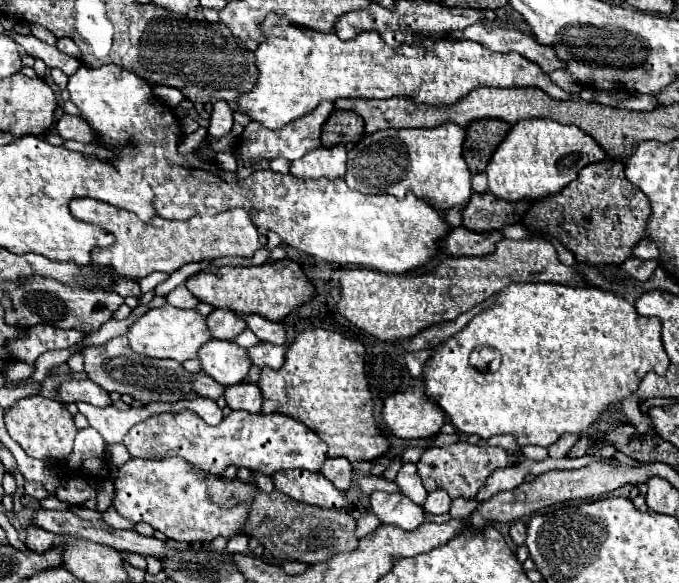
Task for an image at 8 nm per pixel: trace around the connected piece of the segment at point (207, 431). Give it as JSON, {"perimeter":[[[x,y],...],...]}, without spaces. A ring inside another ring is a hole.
{"perimeter":[[[189,410],[151,416],[149,420],[139,422],[133,428],[133,436],[123,438],[123,444],[133,458],[163,460],[179,456],[199,474],[207,476],[223,476],[227,466],[247,468],[265,476],[291,468],[321,472],[323,462],[327,460],[327,444],[303,422],[285,414],[249,414],[243,410],[231,412],[217,426],[205,424]]]}

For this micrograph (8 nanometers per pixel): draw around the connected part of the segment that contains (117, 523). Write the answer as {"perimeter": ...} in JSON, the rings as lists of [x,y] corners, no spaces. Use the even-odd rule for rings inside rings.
{"perimeter":[[[109,506],[103,512],[103,522],[107,522],[111,528],[117,528],[117,530],[133,530],[133,522],[125,520],[113,506]]]}

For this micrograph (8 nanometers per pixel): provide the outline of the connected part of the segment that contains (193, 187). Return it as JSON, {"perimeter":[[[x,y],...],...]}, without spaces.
{"perimeter":[[[115,64],[101,66],[101,68],[79,68],[73,76],[69,76],[67,84],[71,92],[71,102],[83,112],[83,120],[93,126],[97,132],[93,144],[105,146],[117,152],[117,158],[111,162],[115,168],[121,170],[141,170],[155,190],[157,204],[155,210],[159,216],[169,220],[189,220],[191,216],[199,214],[219,214],[223,210],[243,206],[253,214],[255,226],[267,234],[269,230],[277,232],[287,246],[293,246],[309,256],[321,258],[331,264],[353,264],[379,270],[383,274],[405,274],[409,270],[417,270],[425,266],[435,254],[441,250],[441,240],[449,234],[449,224],[445,216],[435,212],[425,200],[407,192],[403,200],[395,196],[365,196],[357,190],[351,190],[345,180],[311,180],[311,186],[305,180],[299,180],[291,174],[279,174],[273,170],[259,170],[253,172],[245,180],[237,180],[233,172],[223,172],[215,164],[197,158],[197,154],[179,154],[177,148],[183,142],[183,132],[179,128],[177,116],[163,104],[159,104],[147,84],[147,80],[135,76],[129,70],[117,68]]]}

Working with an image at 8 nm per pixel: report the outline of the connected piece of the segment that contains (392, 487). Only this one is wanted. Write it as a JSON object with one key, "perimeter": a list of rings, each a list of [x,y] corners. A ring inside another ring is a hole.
{"perimeter":[[[371,474],[369,476],[361,476],[357,480],[357,484],[359,484],[359,490],[365,492],[365,494],[371,494],[373,490],[383,490],[383,492],[389,492],[389,494],[399,492],[399,486],[395,482],[389,482],[389,480],[383,480],[379,476],[371,476]]]}

